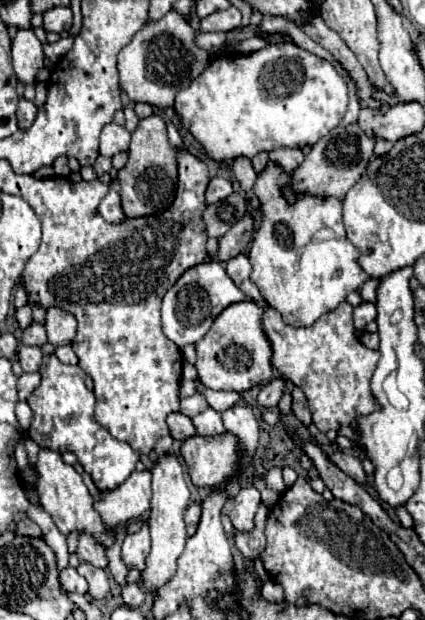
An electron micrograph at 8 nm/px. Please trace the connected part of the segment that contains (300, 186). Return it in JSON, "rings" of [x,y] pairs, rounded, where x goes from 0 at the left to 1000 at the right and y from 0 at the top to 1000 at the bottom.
{"rings":[[[840,197],[821,203],[784,206],[741,235],[732,235],[732,245],[694,274],[689,306],[732,310],[741,316],[788,316],[807,323],[812,313],[840,297],[840,290],[864,274],[864,265],[878,255],[878,235],[882,235],[882,226],[873,219],[859,219],[859,213],[849,213]]]}

